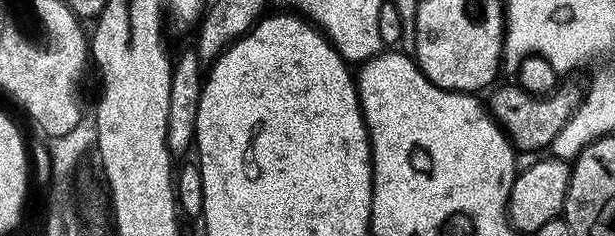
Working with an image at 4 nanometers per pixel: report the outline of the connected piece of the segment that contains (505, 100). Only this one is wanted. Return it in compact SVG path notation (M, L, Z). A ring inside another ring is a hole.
M574 82L568 83L567 86L566 83L559 85L554 93L541 96L530 94L517 84L501 86L489 91L490 116L506 131L506 137L514 143L515 151L521 152L523 155L525 155L524 153L534 154L530 156L541 155L553 147L556 136L560 136L560 132L564 132L564 128L570 123L572 116L578 111L578 107L582 105L584 97L584 90L581 90Z

